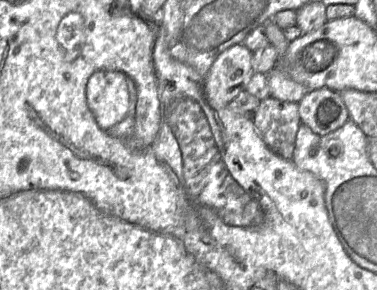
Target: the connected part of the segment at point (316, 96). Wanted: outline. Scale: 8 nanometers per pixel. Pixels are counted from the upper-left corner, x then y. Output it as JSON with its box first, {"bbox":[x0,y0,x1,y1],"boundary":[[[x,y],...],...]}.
{"bbox":[298,88,349,135],"boundary":[[[328,88],[309,91],[298,103],[301,123],[318,135],[327,135],[349,119],[348,108],[340,93]]]}

